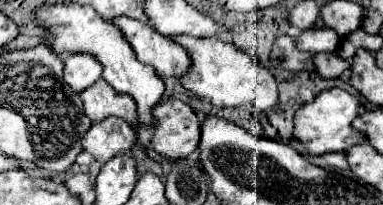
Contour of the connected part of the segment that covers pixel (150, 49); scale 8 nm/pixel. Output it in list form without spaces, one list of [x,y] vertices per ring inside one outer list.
[[[116,17],[112,23],[122,31],[138,61],[154,67],[160,77],[180,77],[190,67],[190,57],[186,57],[186,51],[170,37],[160,35],[148,23],[130,17]]]

